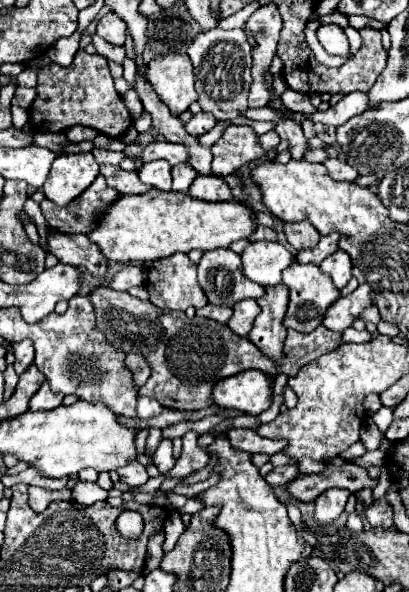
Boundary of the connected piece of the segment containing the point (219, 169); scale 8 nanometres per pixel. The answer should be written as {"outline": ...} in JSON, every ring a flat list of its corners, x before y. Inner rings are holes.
{"outline":[[228,126,220,140,212,146,214,174,226,176,240,170,252,160,266,158,266,150,260,148,258,134,250,126]]}

